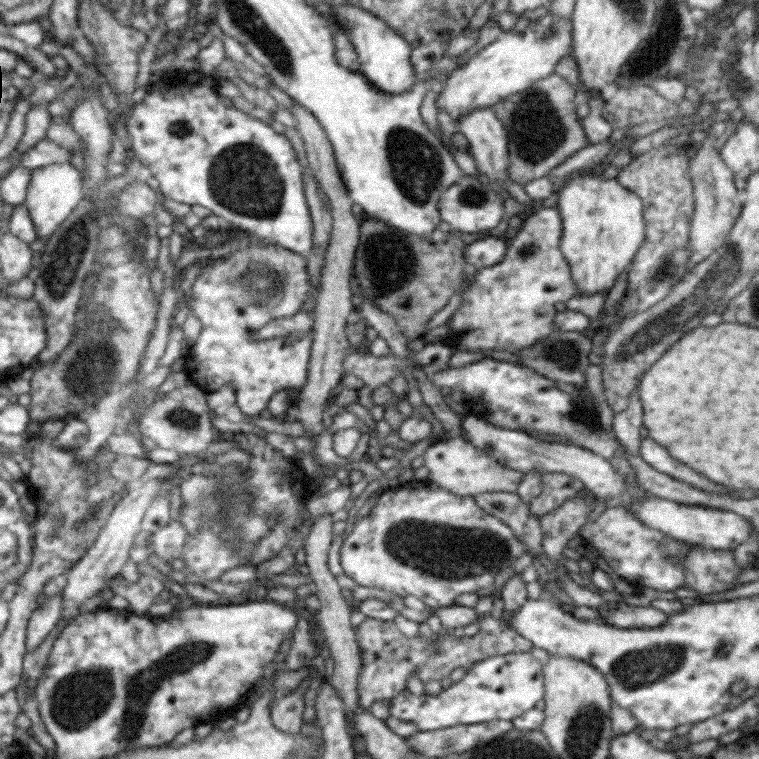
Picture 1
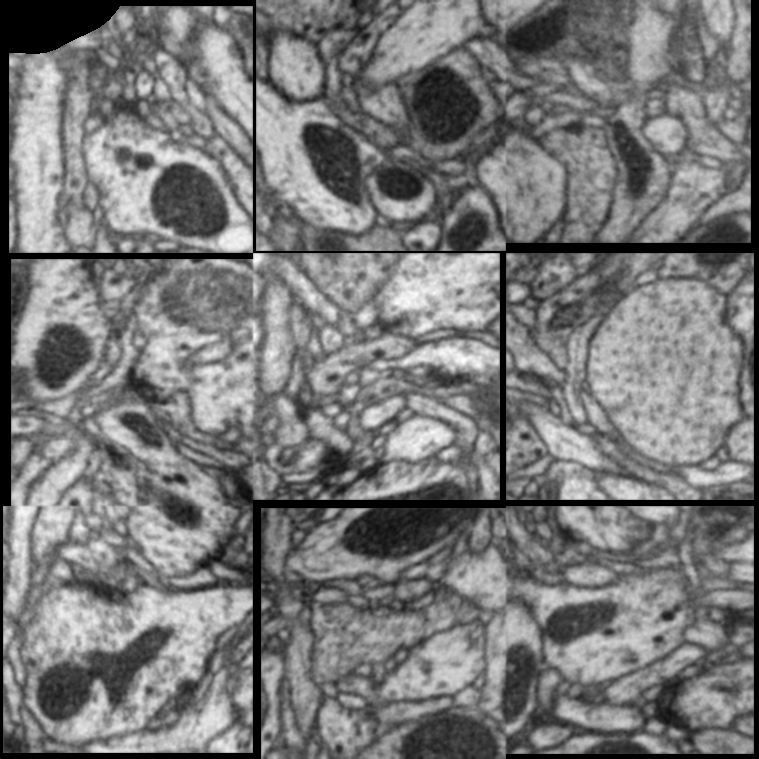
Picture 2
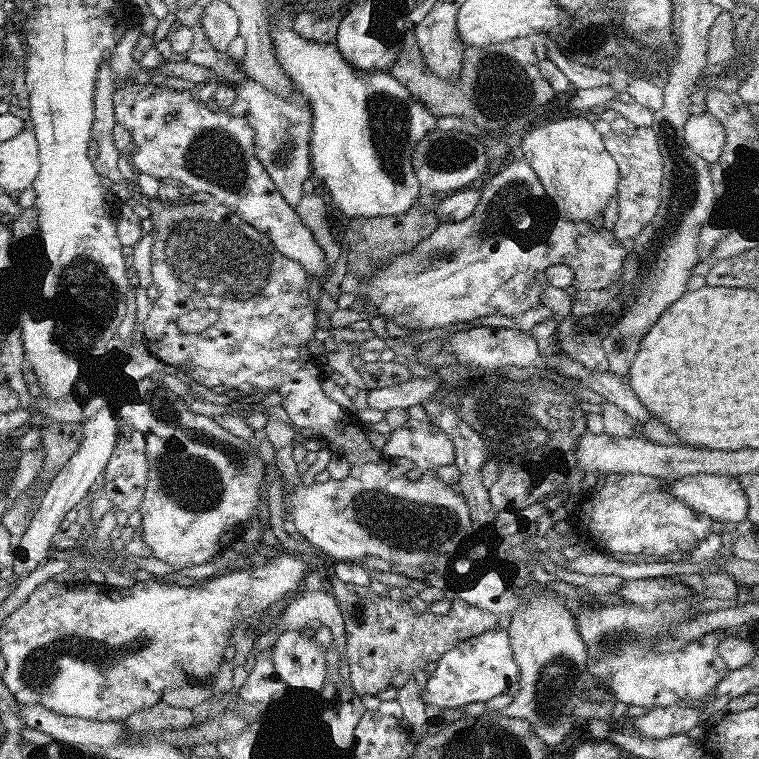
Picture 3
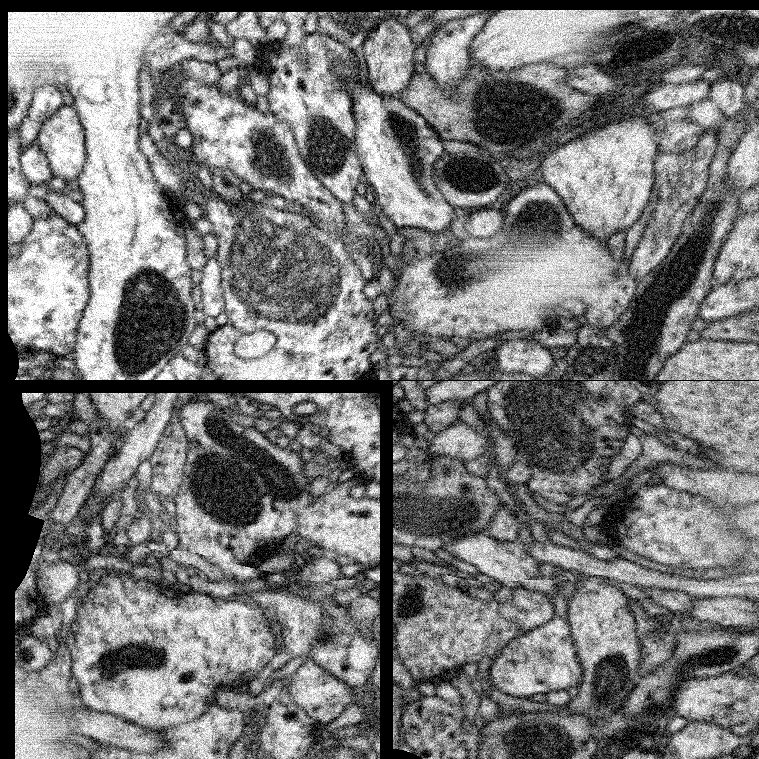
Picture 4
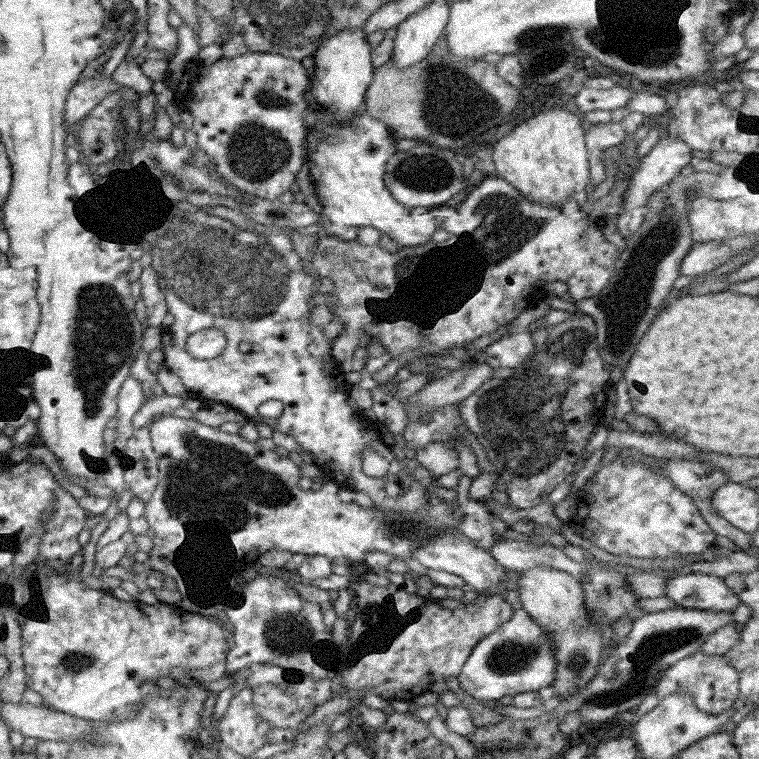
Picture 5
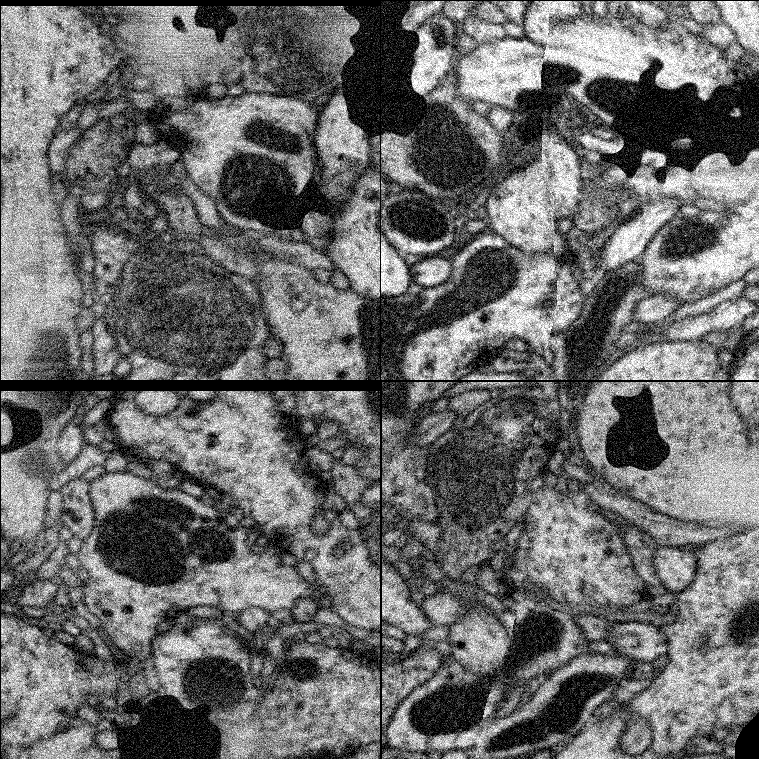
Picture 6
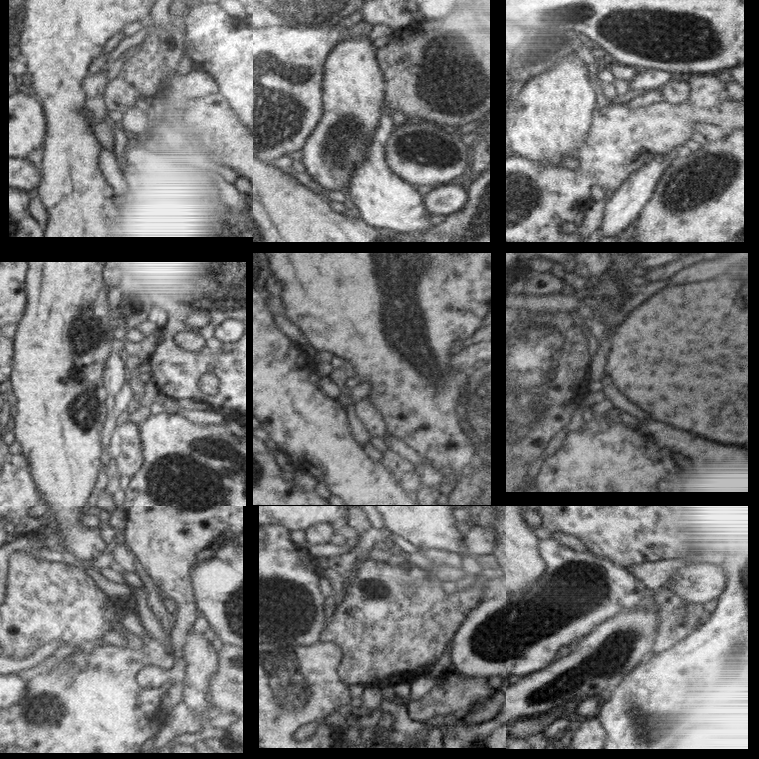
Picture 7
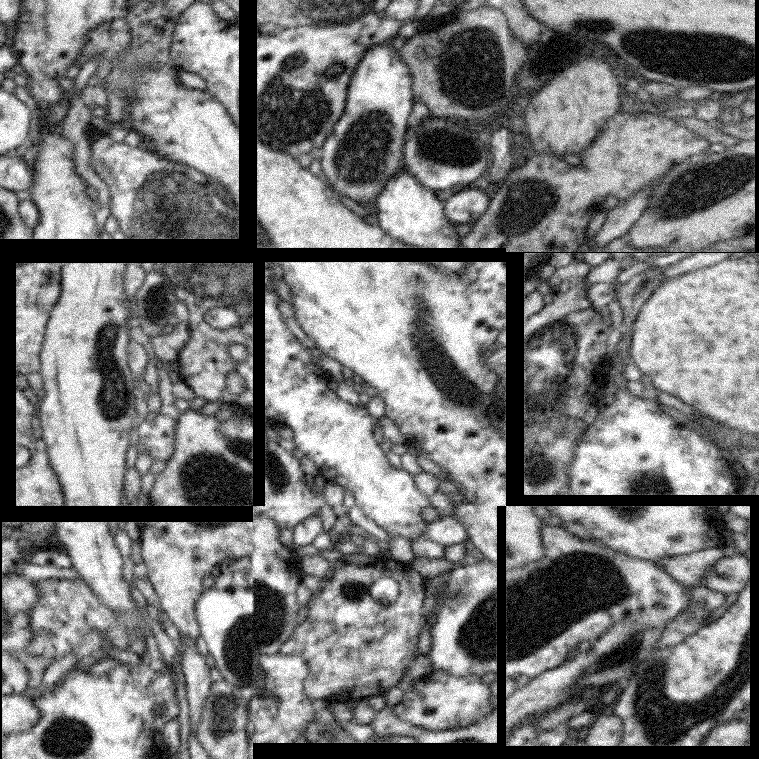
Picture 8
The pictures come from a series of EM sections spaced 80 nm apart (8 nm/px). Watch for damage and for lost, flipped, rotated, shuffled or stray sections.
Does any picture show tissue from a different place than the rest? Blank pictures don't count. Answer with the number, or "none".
none

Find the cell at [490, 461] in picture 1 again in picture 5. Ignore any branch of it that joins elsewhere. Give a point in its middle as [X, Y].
[437, 458]

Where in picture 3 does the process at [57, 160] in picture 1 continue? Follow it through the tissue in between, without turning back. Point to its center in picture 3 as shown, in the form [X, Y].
[6, 127]

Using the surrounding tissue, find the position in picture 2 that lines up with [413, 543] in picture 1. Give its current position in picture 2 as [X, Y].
[380, 527]

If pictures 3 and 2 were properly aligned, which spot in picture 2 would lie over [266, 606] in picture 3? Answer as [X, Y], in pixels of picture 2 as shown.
[241, 615]

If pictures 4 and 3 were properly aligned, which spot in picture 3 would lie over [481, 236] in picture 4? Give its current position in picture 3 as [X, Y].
[454, 219]

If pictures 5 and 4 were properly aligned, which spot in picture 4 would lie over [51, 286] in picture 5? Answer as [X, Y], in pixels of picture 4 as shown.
[100, 268]

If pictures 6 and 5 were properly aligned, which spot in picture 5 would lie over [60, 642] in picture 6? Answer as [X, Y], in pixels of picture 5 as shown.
[125, 604]

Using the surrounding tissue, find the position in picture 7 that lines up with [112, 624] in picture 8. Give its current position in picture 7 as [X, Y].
[93, 600]

